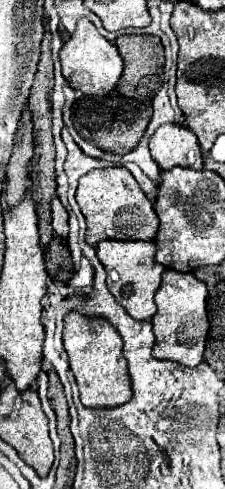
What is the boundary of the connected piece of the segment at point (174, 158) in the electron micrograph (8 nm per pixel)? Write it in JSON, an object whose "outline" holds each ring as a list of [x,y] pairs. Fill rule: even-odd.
{"outline":[[[179,124],[159,126],[149,140],[151,156],[161,166],[161,170],[171,170],[175,166],[203,170],[203,154],[197,136]]]}

